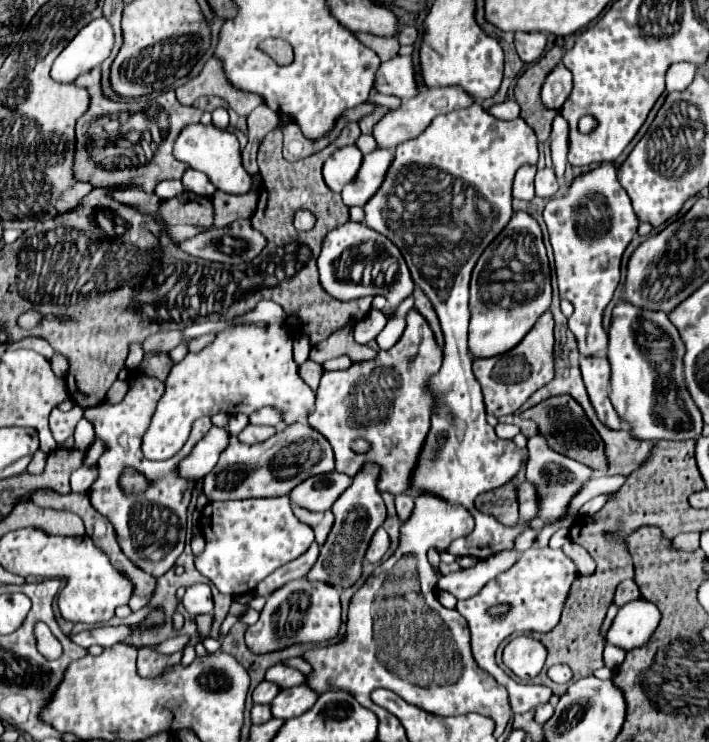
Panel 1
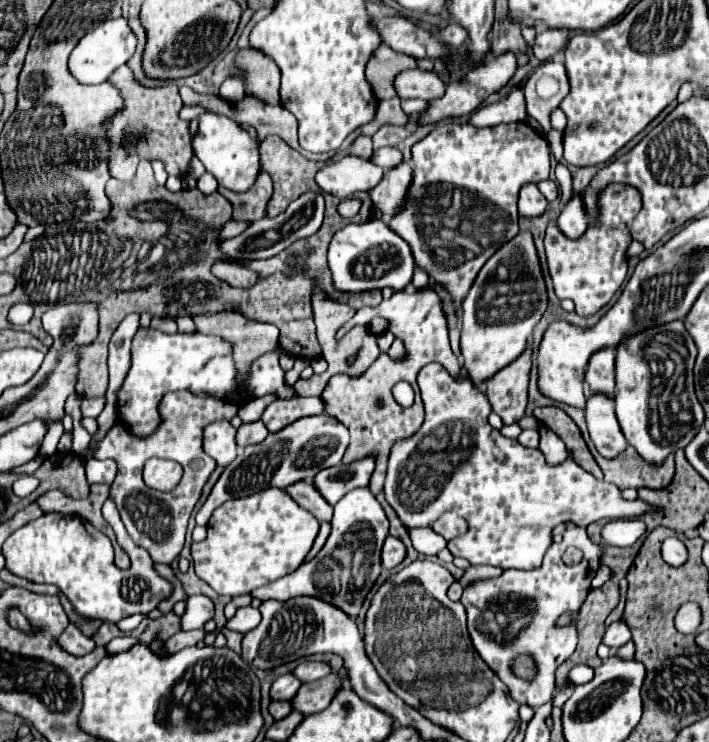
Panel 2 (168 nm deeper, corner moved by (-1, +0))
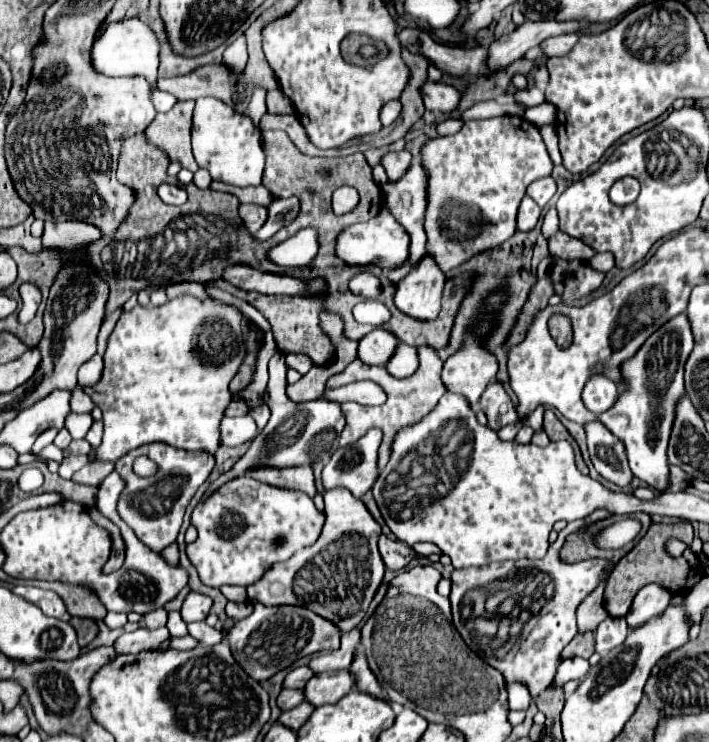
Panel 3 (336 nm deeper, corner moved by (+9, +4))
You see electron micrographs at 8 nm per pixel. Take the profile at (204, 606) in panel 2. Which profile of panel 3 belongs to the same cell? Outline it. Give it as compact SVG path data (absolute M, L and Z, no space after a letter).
M190 591L188 597L184 599L184 605L180 609L180 615L182 615L184 623L204 621L208 617L208 613L210 613L210 607L212 607L212 599L208 595Z

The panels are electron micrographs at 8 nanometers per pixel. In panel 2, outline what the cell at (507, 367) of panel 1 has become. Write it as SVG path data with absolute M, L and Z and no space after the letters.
M524 351L514 363L498 371L486 381L486 395L492 411L500 415L504 425L512 425L526 413L528 403L528 373L532 367L530 351Z

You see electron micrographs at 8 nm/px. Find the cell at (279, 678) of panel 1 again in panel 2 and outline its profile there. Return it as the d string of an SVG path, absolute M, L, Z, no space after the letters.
M308 661L308 663L300 663L294 671L292 671L300 681L316 681L326 677L328 673L332 673L332 667L328 663L316 663L316 661Z

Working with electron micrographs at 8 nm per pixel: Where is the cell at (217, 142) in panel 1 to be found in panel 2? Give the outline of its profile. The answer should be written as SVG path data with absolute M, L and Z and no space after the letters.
M210 111L202 113L198 133L192 141L192 149L194 149L194 155L204 163L206 171L212 173L218 185L226 189L248 191L260 173L258 139L252 139L246 129L242 129L238 123L234 123L226 115L218 115Z

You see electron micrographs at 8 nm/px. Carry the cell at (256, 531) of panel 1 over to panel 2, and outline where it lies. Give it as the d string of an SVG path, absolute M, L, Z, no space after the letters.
M270 487L266 491L258 491L242 499L230 499L212 513L208 521L208 537L202 543L192 543L192 559L196 575L220 595L238 597L252 593L254 589L272 583L282 575L288 575L290 571L296 571L304 563L308 551L312 549L318 529L320 529L318 519L314 519L310 511L298 507L298 503L294 503L294 499L286 495L286 491Z

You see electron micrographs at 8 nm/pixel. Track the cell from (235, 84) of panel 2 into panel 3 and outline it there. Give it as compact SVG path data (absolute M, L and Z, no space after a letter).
M238 37L226 51L224 51L224 67L228 67L230 73L234 75L240 75L246 67L246 59L248 59L248 53L246 53L246 39L244 37Z

